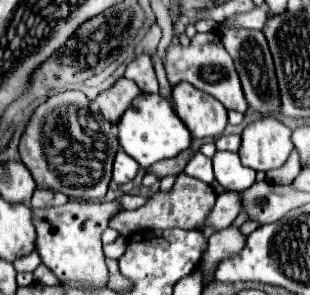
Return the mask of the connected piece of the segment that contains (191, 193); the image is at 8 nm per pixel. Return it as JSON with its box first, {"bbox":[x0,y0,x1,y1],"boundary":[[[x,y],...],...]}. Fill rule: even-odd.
{"bbox":[109,172,217,236],"boundary":[[[181,172],[177,176],[175,186],[169,192],[159,190],[141,208],[119,212],[117,216],[111,218],[109,226],[115,228],[121,236],[129,236],[129,234],[139,232],[139,230],[155,230],[155,228],[159,228],[159,230],[167,230],[167,228],[195,230],[195,228],[201,228],[205,224],[205,220],[215,204],[215,198],[217,198],[217,192],[209,184]]]}

